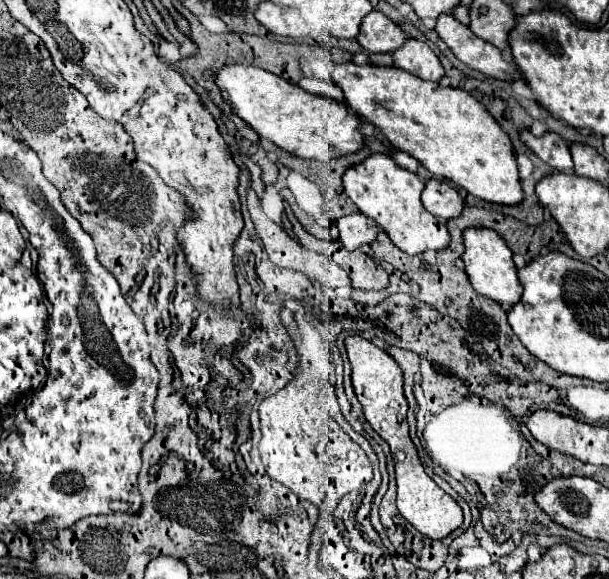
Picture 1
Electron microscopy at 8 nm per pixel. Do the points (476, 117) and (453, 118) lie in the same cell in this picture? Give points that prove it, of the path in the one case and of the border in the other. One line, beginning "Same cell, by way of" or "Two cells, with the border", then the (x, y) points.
Same cell, by way of (466, 126)

